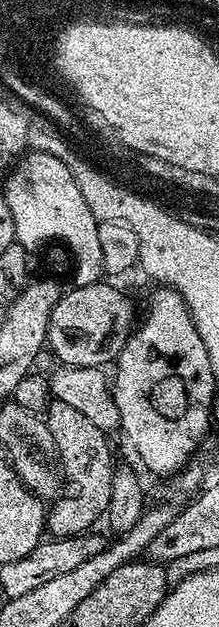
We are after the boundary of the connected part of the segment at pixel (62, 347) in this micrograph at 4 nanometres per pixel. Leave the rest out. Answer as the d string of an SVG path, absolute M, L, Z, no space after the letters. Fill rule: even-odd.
M98 281L66 290L61 300L51 309L48 350L53 350L56 361L63 367L99 367L112 364L123 345L133 334L133 303L117 287Z

